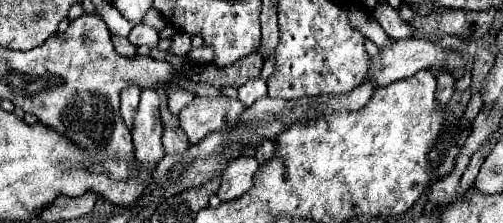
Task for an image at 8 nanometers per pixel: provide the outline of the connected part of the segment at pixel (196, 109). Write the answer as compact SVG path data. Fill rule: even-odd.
M222 93L218 97L194 95L190 105L186 105L178 117L180 127L188 135L188 141L196 145L214 131L234 127L244 111L246 107L238 99L232 103Z

